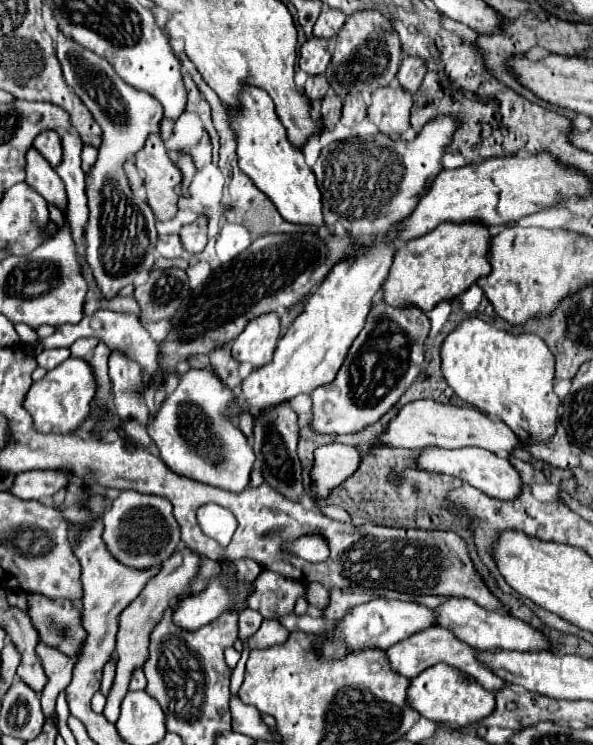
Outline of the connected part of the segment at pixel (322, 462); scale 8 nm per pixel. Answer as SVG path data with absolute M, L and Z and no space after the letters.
M326 444L314 452L312 492L316 496L328 496L330 490L340 486L352 472L356 472L362 450L346 444Z

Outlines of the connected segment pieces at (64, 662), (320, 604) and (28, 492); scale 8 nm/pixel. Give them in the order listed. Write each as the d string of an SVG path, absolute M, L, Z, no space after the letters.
M38 644L36 652L42 658L42 666L48 676L48 684L40 696L42 712L44 712L44 718L52 720L52 724L58 728L58 714L54 710L56 696L60 690L64 690L70 684L74 664L72 660L68 660L68 656L64 656L62 652L56 652L54 648L44 648L44 644Z
M304 584L304 588L306 588L308 604L316 606L318 610L326 608L326 604L328 604L328 590L322 584Z
M22 472L14 478L10 494L20 500L50 500L70 480L64 472Z

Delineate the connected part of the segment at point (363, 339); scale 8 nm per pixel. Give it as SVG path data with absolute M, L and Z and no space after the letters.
M382 300L374 302L366 326L354 340L338 376L310 394L310 428L318 434L354 434L380 420L418 378L428 332L430 320L424 312L416 312L416 308L400 312L400 308L388 308Z

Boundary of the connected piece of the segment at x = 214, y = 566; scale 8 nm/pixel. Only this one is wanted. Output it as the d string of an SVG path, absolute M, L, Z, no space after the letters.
M202 556L199 576L205 580L214 578L221 570L221 565L213 560Z

